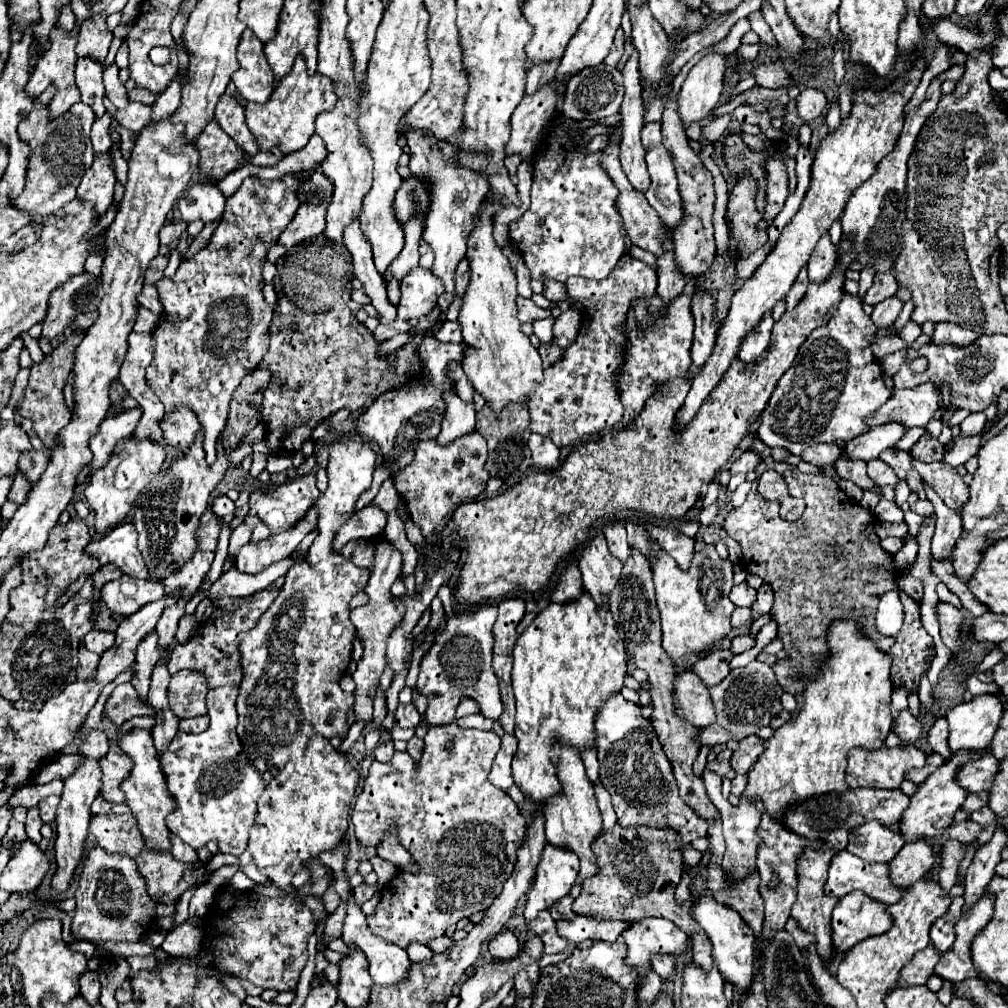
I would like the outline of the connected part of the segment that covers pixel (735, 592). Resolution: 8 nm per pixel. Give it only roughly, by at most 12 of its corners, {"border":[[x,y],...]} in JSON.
{"border":[[748,582],[732,586],[730,600],[736,606],[752,606],[756,590]]}

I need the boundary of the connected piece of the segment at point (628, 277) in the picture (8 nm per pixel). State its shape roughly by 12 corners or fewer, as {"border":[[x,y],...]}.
{"border":[[626,254],[576,276],[576,342],[528,400],[532,432],[572,448],[622,420],[632,300],[656,272]]}

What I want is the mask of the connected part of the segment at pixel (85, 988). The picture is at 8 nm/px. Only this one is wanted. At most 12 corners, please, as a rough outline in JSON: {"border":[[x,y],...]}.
{"border":[[84,972],[80,994],[90,1004],[100,1000],[96,972]]}

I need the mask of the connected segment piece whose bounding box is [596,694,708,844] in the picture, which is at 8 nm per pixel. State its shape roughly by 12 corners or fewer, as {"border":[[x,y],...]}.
{"border":[[610,696],[596,716],[600,780],[622,828],[708,822],[680,800],[640,704]]}

